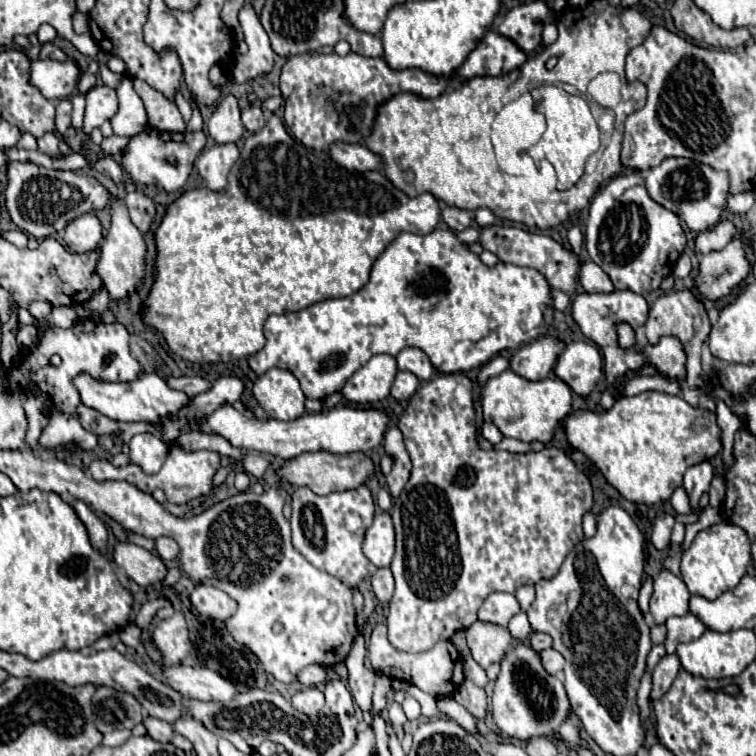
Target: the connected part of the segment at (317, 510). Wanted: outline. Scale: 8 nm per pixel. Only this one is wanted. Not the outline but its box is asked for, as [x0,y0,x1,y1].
[292,485,374,587]

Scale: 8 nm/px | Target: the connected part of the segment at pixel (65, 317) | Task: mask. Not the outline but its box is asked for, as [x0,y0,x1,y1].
[50,307,78,327]

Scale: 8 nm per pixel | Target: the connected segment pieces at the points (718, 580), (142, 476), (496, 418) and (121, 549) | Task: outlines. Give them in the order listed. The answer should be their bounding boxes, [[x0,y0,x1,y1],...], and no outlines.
[[680,523,752,599],[88,447,220,505],[482,369,572,443],[112,541,166,585]]

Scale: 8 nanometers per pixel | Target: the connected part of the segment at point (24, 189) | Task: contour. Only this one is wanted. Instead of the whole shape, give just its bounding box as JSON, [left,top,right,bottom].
[6,163,110,239]

